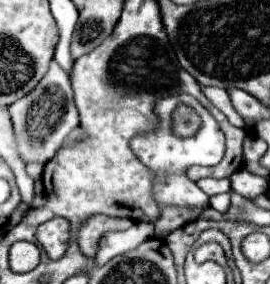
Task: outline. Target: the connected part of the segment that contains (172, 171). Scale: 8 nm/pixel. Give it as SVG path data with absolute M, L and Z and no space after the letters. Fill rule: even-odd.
M177 95L177 97L165 97L159 99L155 105L155 113L159 115L159 127L153 133L147 135L137 135L133 137L130 146L133 153L139 157L139 161L151 171L153 175L153 201L157 203L159 211L165 207L207 207L209 205L209 197L197 187L197 183L193 183L185 173L191 165L217 165L223 157L225 151L225 137L219 129L219 125L215 123L215 119L209 115L207 109L203 109L199 105L199 101L191 95ZM177 105L189 105L193 107L199 117L201 117L201 127L193 137L177 137L171 131L171 115L177 109Z

